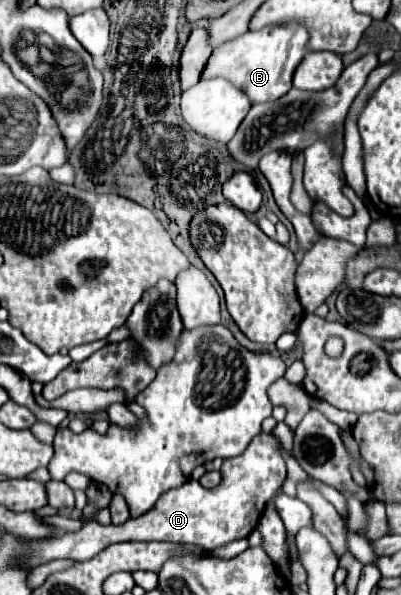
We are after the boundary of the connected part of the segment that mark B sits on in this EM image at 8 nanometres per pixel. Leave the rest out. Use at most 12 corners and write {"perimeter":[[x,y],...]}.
{"perimeter":[[300,24],[244,32],[212,52],[252,104],[278,100],[306,54]]}

